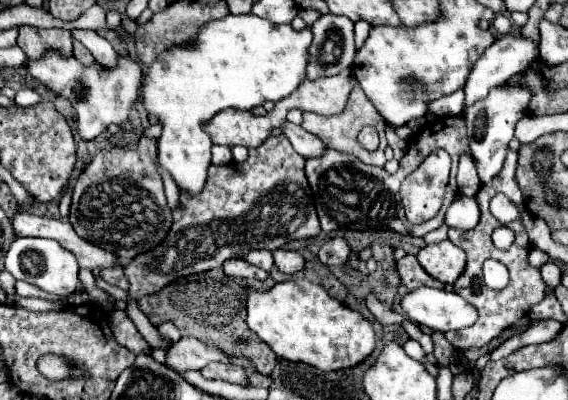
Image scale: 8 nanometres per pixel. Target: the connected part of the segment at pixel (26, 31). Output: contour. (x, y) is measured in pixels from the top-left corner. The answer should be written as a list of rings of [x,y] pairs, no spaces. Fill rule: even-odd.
[[[21,26],[17,44],[25,52],[27,60],[37,60],[51,50],[63,56],[73,56],[73,36],[69,30],[41,30],[33,26]]]

